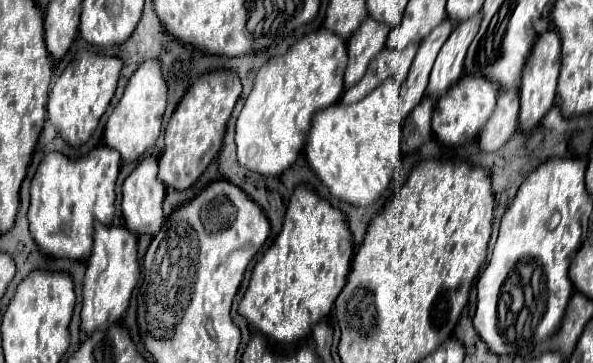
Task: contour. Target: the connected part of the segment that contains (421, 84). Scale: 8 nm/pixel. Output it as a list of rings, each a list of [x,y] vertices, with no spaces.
[[[445,20],[443,24],[439,24],[429,36],[427,40],[421,42],[419,50],[417,50],[417,56],[411,64],[411,72],[409,72],[409,78],[405,82],[405,94],[403,94],[403,114],[407,116],[417,104],[419,100],[423,98],[423,92],[427,88],[427,80],[429,80],[429,72],[431,72],[431,66],[441,50],[441,44],[449,38],[451,34],[451,28],[453,28],[453,22],[451,20]]]

